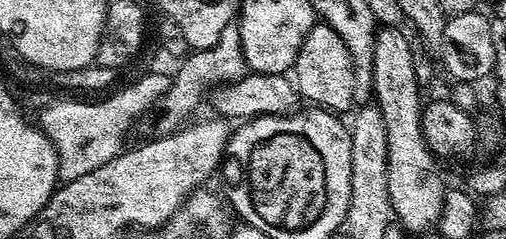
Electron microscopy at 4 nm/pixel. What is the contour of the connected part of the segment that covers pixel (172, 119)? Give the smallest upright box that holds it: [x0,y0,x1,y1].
[159,20,248,128]

